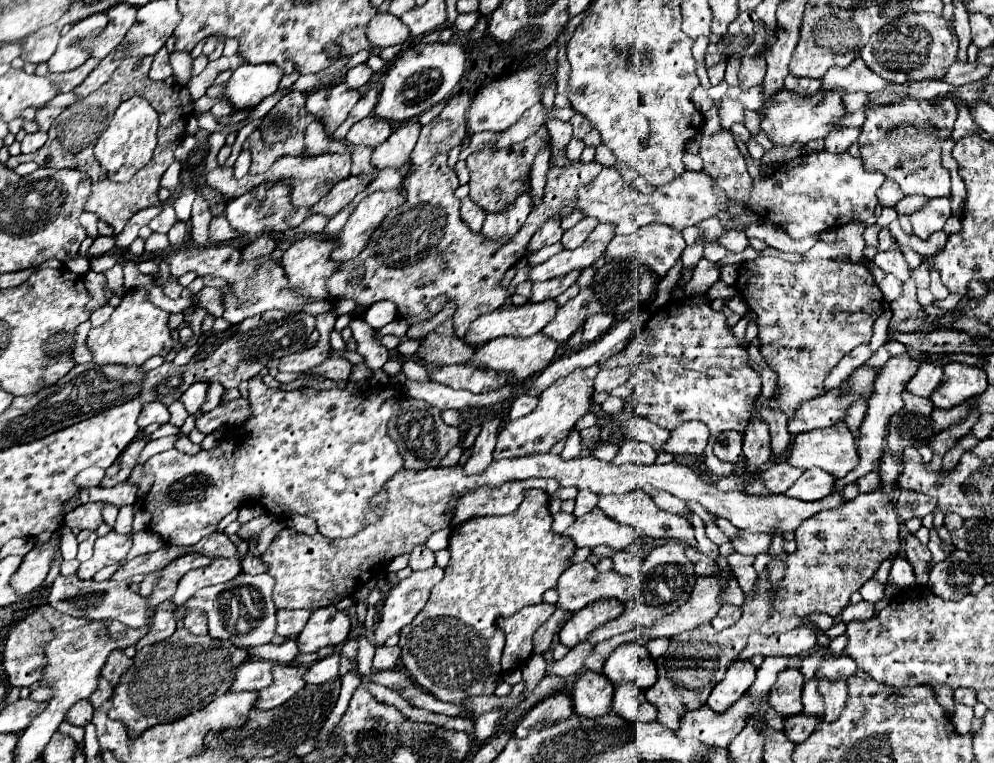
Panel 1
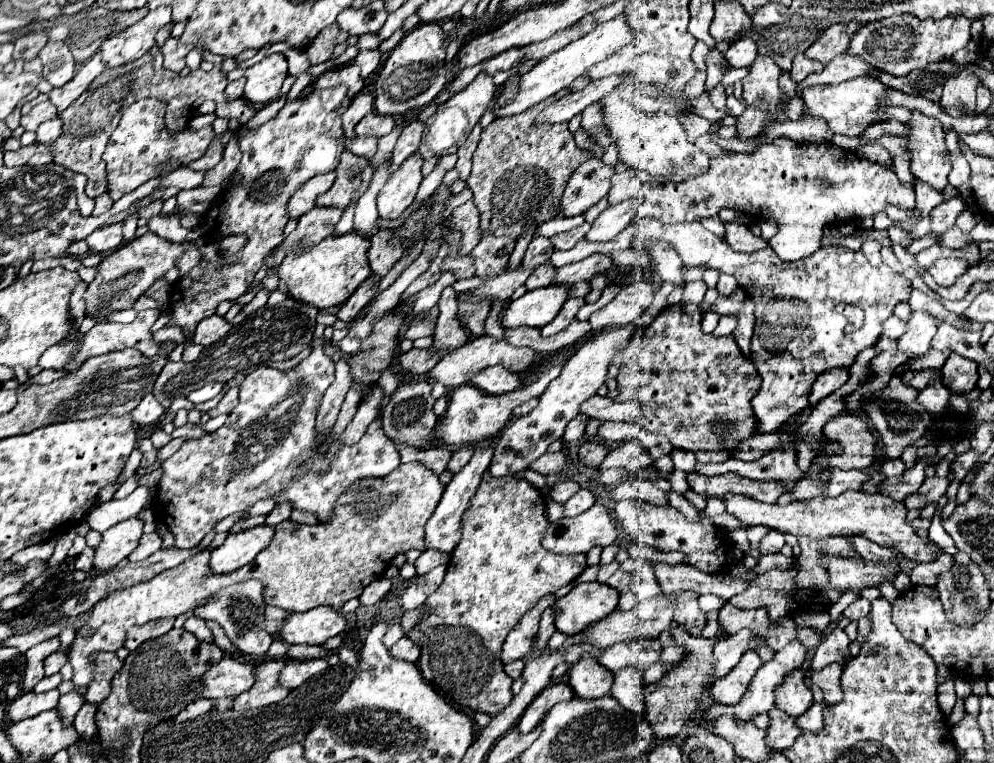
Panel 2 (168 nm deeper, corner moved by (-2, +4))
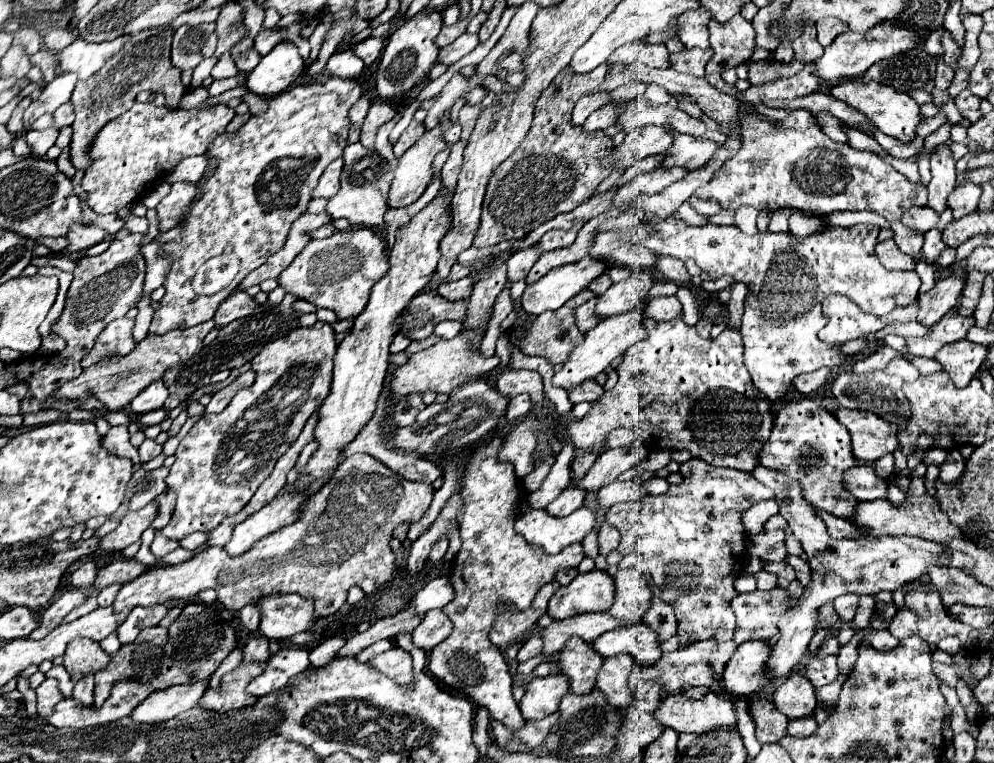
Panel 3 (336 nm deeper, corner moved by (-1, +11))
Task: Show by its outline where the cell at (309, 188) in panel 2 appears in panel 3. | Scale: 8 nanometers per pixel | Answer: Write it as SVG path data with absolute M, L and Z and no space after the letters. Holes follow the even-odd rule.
M335 159L335 161L323 171L323 175L319 177L319 183L317 183L315 191L313 191L313 197L315 197L315 199L317 199L317 197L329 199L329 197L333 197L333 195L337 193L341 167L343 167L343 159Z

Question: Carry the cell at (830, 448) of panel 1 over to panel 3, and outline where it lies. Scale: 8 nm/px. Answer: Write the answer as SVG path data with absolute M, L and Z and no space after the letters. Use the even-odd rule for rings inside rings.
M841 407L835 411L835 419L847 427L853 457L859 463L875 463L879 457L893 453L899 445L897 427L871 411L851 411Z

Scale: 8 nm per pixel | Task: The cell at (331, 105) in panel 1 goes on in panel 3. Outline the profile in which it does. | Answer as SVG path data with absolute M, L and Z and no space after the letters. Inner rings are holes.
M335 51L329 61L327 61L327 71L335 77L345 77L345 79L355 79L363 69L363 61L351 51Z

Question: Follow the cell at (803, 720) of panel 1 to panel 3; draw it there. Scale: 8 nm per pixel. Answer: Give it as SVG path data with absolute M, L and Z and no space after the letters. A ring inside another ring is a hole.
M757 697L749 703L749 713L757 725L759 743L779 743L781 737L787 735L787 715L777 711L773 701Z

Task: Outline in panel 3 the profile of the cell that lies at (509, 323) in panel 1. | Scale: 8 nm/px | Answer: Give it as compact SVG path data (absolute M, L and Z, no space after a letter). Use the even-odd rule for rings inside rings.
M591 257L555 267L539 281L527 285L521 297L521 307L529 315L541 315L549 309L557 311L565 301L583 291L605 269L607 265L603 265L603 261L591 261Z

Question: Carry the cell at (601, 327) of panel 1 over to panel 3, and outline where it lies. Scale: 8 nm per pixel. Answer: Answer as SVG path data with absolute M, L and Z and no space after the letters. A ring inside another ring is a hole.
M637 269L631 277L621 283L613 283L595 305L595 313L605 319L611 315L621 315L625 311L633 311L635 307L645 303L649 289L653 287L653 275L649 269Z

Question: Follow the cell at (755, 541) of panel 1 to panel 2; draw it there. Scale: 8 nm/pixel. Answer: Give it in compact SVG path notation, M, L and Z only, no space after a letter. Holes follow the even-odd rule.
M772 530L760 542L760 554L776 554L784 546L784 534Z

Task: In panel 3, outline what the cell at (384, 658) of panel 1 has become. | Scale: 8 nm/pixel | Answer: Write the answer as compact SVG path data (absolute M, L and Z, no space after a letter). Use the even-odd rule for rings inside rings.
M433 609L423 617L419 627L411 633L413 637L411 641L415 647L431 651L437 643L447 639L449 633L451 633L451 621L447 619L447 615L441 609Z

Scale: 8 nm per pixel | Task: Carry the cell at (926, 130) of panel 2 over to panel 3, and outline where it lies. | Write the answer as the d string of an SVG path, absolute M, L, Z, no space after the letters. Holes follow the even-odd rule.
M943 143L937 145L929 157L931 161L931 183L929 183L929 207L935 211L943 211L947 207L947 195L955 187L955 159L951 149Z

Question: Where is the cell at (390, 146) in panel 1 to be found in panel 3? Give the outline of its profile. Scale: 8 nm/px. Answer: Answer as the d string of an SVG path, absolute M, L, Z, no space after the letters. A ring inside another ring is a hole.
M411 121L411 125L401 133L399 141L395 143L393 151L395 151L395 157L401 157L421 135L425 133L425 123L419 123L419 121Z

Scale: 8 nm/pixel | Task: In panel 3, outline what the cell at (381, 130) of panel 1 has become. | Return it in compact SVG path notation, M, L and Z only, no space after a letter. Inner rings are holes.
M373 103L363 125L361 125L361 137L359 143L367 149L373 149L375 143L375 131L377 127L381 127L383 123L391 121L395 117L395 109L389 103Z

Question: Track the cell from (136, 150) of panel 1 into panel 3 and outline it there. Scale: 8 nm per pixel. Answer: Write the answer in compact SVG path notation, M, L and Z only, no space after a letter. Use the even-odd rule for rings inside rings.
M135 103L127 113L121 117L109 121L95 137L91 145L91 157L93 165L85 171L83 177L83 189L89 193L89 205L95 213L117 213L121 207L141 199L147 191L151 191L159 181L165 179L165 175L185 157L191 155L205 155L207 145L219 137L227 123L235 117L235 111L227 105L217 105L211 109L173 109L157 107L153 103Z

